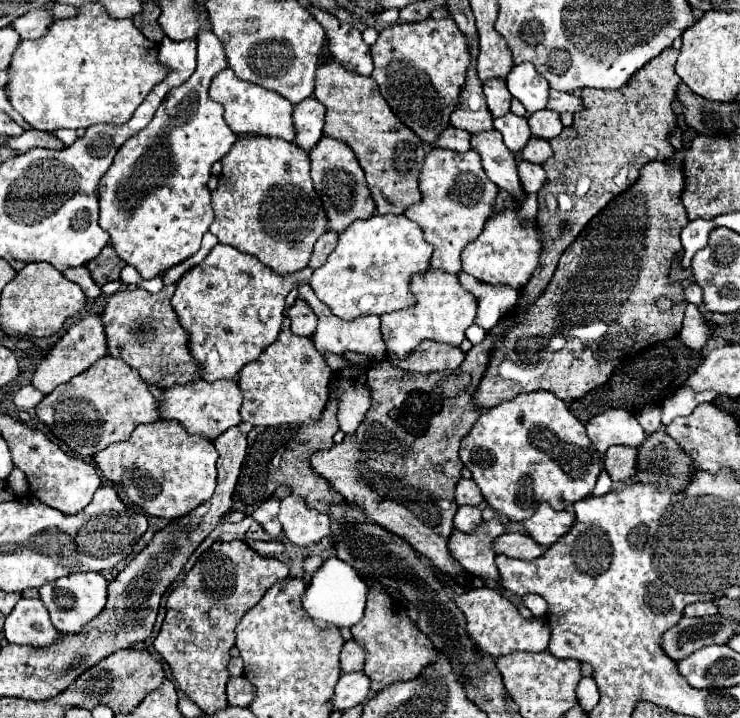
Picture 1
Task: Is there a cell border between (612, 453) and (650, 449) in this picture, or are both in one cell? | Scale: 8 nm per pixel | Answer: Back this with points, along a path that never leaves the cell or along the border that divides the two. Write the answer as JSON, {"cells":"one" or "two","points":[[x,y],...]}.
{"cells":"two","points":[[626,482],[627,480],[630,480],[634,476],[634,473],[636,473],[637,471],[636,461],[638,458],[638,447]]}

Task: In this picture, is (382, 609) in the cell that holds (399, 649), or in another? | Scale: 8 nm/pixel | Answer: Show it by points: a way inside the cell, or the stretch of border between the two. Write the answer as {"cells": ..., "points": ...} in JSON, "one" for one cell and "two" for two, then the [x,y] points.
{"cells":"one","points":[[389,639]]}

